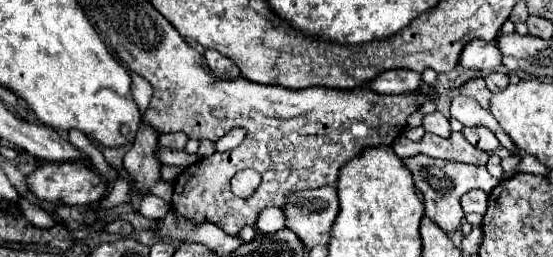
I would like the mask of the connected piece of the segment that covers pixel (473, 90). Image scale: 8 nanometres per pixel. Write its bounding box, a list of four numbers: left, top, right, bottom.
[461,78,491,108]

